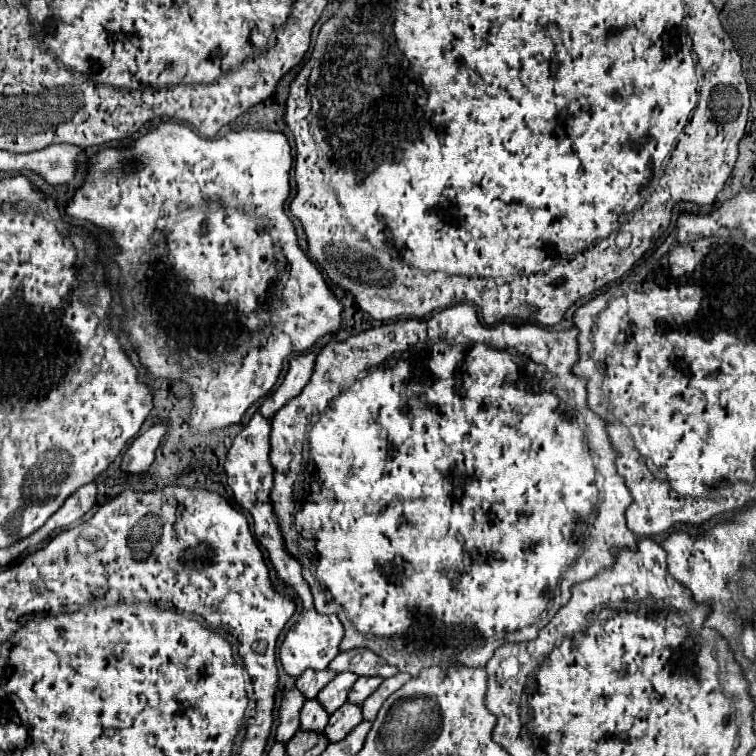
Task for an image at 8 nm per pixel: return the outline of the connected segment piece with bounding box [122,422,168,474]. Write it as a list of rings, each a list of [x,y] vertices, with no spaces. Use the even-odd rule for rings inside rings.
[[[156,422],[146,432],[142,432],[132,442],[132,446],[126,450],[124,460],[122,460],[122,468],[132,474],[144,472],[152,464],[154,452],[160,446],[166,432],[168,432],[168,422]]]

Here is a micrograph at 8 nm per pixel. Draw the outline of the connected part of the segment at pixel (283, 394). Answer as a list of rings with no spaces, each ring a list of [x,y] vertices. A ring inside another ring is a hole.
[[[306,352],[300,356],[294,356],[290,360],[290,370],[284,378],[284,382],[280,384],[280,388],[264,400],[264,404],[260,406],[260,412],[266,418],[272,418],[290,398],[294,398],[296,394],[300,394],[300,390],[306,386],[306,382],[310,380],[312,372],[314,372],[314,362],[316,362],[318,352]]]

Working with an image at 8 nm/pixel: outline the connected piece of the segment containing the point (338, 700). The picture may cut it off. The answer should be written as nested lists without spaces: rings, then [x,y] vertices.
[[[340,672],[340,674],[336,674],[336,678],[330,684],[324,686],[324,690],[320,690],[320,694],[316,698],[332,714],[334,710],[338,710],[346,702],[348,692],[350,692],[350,688],[354,686],[356,680],[358,680],[356,674],[352,674],[352,672]]]

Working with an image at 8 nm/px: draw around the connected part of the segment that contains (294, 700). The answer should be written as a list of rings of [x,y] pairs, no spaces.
[[[292,688],[290,692],[286,692],[282,708],[280,708],[280,724],[276,730],[276,740],[280,742],[288,742],[300,728],[300,710],[304,706],[306,698],[304,694],[300,694],[298,688]]]

